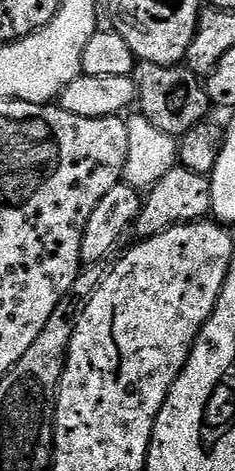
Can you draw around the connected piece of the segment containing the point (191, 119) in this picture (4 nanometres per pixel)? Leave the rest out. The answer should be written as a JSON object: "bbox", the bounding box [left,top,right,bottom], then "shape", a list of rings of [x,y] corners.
{"bbox":[134,63,210,138],"shape":[[[137,63],[134,69],[136,95],[138,97],[138,112],[158,130],[181,138],[187,132],[209,119],[210,101],[208,89],[202,83],[201,77],[195,76],[186,66],[158,66],[157,64]]]}

